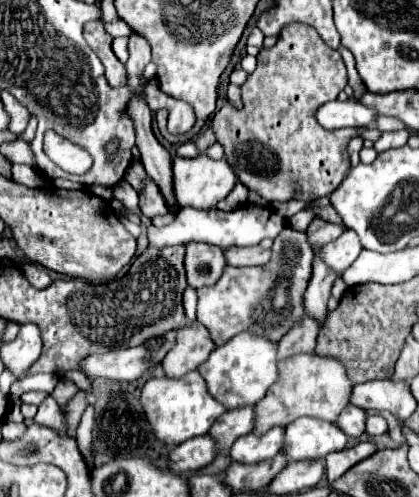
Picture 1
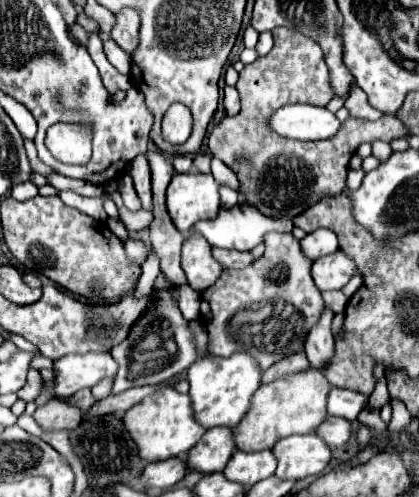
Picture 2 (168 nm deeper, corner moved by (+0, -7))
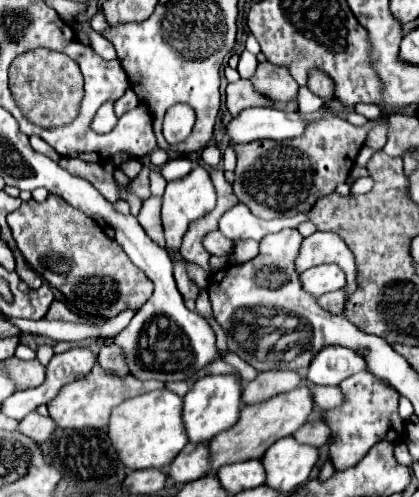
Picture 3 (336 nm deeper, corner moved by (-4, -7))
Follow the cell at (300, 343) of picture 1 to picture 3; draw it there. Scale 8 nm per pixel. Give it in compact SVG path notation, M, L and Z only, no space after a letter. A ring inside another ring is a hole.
M270 370L260 372L252 382L244 386L244 402L262 402L264 398L294 390L302 384L304 376L298 372L282 372L282 370Z

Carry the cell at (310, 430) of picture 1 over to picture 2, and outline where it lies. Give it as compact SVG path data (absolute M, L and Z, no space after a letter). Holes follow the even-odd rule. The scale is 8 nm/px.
M294 434L282 438L272 448L278 460L276 476L282 480L302 480L320 474L330 462L330 448L316 434Z

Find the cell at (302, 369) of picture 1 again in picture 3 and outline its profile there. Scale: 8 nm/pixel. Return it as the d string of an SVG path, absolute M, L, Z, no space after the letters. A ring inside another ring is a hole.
M300 386L296 390L272 396L256 404L244 404L240 410L238 424L230 428L228 432L220 432L220 436L214 436L210 440L212 472L216 472L224 464L250 460L250 458L262 458L268 446L272 446L278 438L294 434L310 418L312 410L314 410L314 400L308 386Z

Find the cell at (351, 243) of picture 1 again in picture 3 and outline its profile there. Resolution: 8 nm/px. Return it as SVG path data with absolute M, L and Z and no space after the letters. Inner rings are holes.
M336 264L314 266L306 272L302 272L300 280L302 280L304 290L316 298L326 292L334 292L334 290L340 290L346 286L346 276L344 276L342 268Z

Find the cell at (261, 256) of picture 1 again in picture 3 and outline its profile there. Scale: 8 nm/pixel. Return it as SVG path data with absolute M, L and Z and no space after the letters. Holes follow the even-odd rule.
M218 230L216 232L210 232L206 238L204 238L204 248L212 254L212 256L230 256L232 254L232 240L224 238Z

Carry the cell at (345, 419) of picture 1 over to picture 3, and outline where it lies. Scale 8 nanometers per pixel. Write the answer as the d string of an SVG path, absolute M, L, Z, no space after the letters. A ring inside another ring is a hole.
M308 420L294 436L296 436L296 440L302 440L304 444L312 444L312 446L320 448L320 446L330 442L332 432L324 420L314 420L314 422Z

